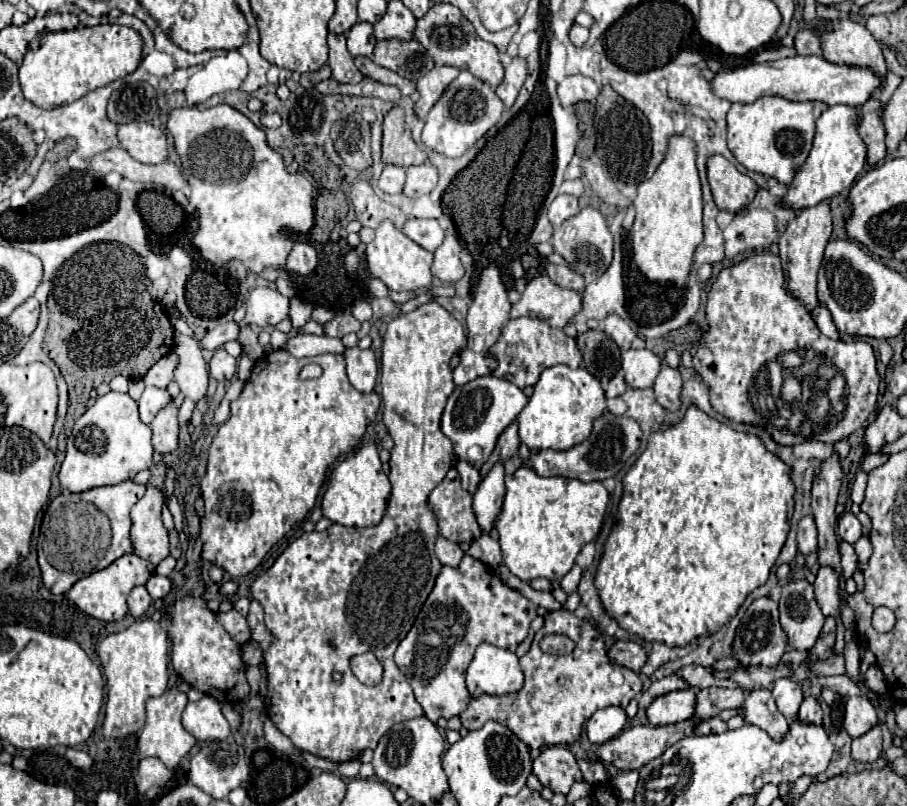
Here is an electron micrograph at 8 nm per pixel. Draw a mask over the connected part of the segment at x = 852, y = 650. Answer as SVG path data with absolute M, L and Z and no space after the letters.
M848 641L848 645L844 647L844 661L846 661L846 675L850 679L858 677L858 665L860 665L860 655L858 655L858 643L856 641Z

